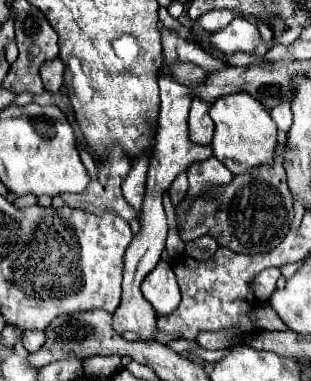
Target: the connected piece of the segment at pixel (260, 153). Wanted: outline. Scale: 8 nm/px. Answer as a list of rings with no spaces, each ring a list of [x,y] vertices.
[[[238,92],[218,98],[210,108],[210,118],[214,120],[214,138],[212,150],[214,156],[232,172],[244,174],[246,170],[262,164],[274,162],[276,150],[276,124],[270,118],[270,112],[250,94]]]

